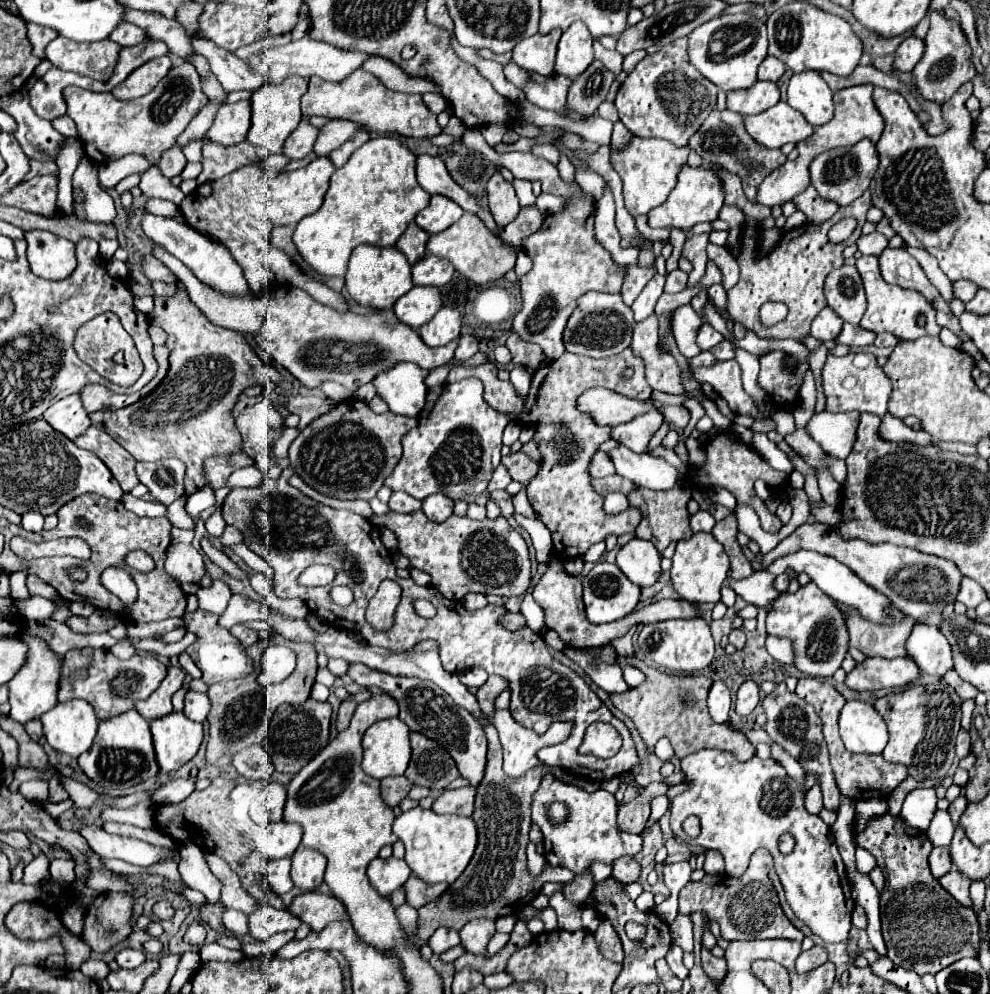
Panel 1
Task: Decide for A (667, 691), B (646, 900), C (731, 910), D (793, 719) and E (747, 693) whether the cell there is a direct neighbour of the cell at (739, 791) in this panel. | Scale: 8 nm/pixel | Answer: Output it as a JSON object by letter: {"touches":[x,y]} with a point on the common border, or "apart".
{"A":{"touches":[718,749]},"B":"apart","C":{"touches":[749,862]},"D":{"touches":[816,773]},"E":"apart"}

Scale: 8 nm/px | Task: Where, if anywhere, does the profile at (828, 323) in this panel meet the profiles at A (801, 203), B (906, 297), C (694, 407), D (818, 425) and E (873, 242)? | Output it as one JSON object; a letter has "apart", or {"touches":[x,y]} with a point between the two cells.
{"A":"apart","B":"apart","C":"apart","D":"apart","E":"apart"}

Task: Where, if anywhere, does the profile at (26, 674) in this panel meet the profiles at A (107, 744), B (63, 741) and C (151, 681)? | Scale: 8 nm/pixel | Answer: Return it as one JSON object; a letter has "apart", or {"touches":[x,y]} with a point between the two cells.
{"A":"apart","B":{"touches":[48,710]},"C":{"touches":[59,679]}}

